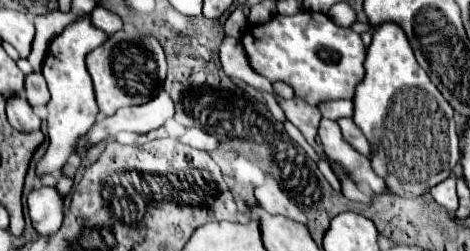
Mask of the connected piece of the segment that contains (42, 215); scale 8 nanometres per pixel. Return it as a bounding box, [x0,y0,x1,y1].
[27,187,63,235]

